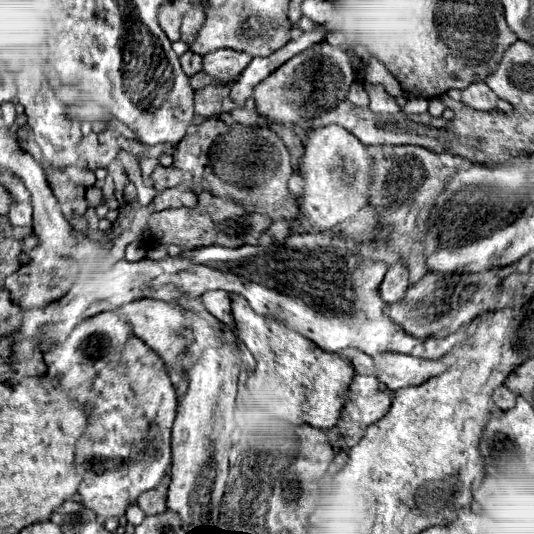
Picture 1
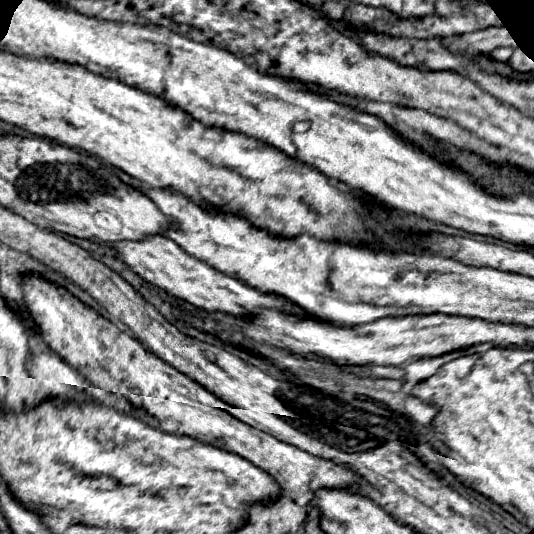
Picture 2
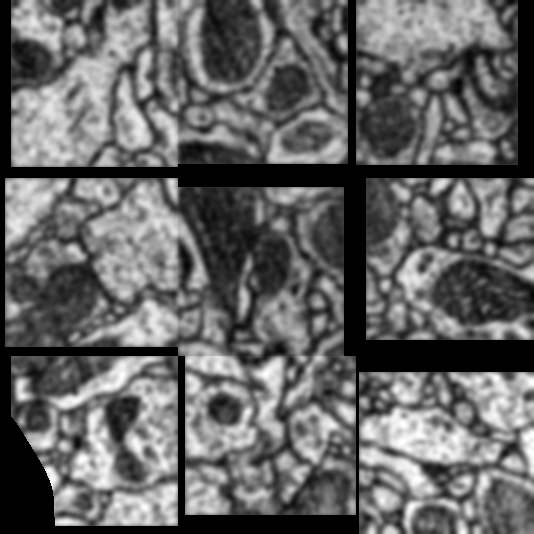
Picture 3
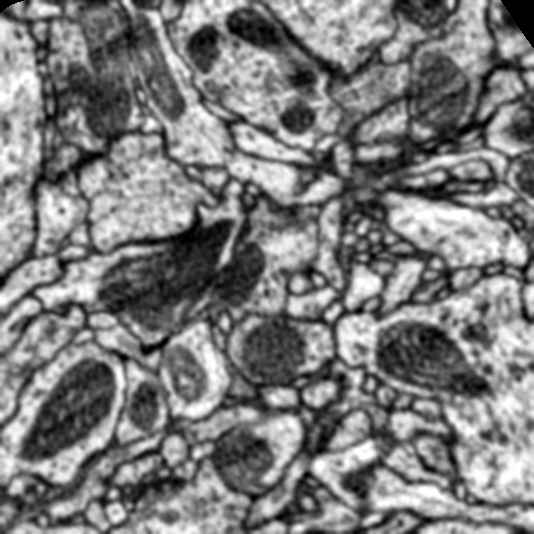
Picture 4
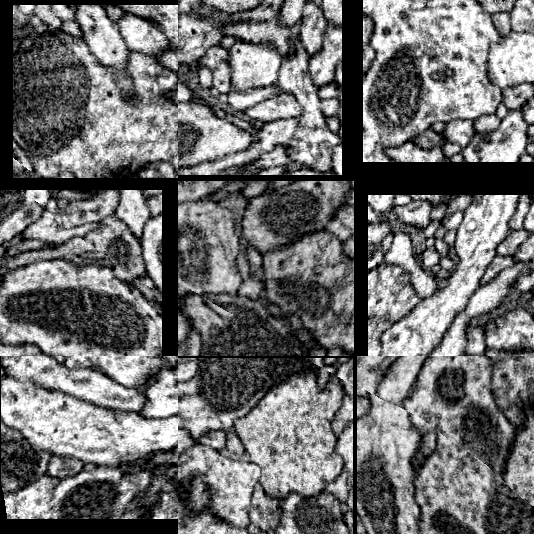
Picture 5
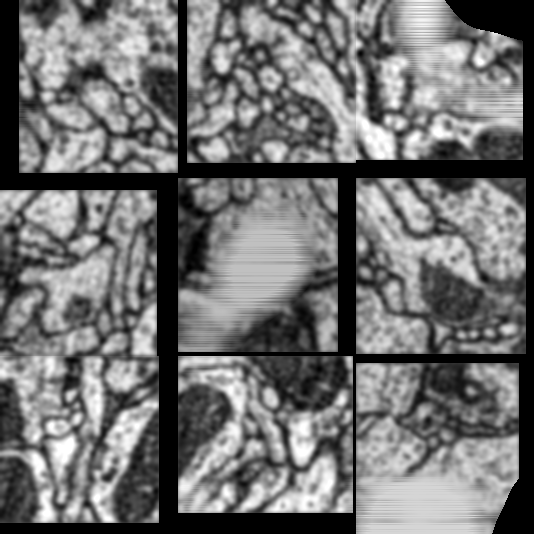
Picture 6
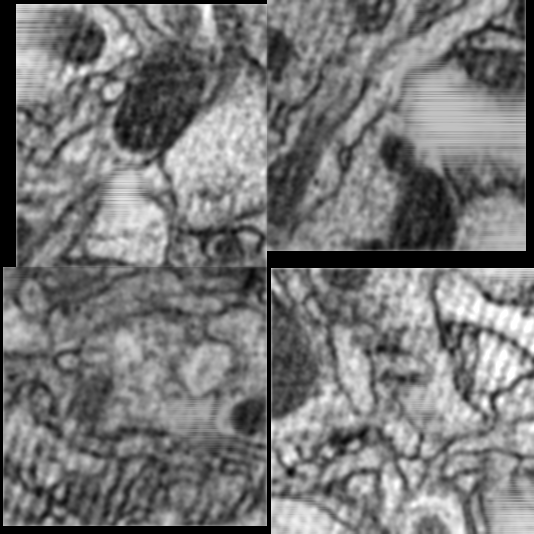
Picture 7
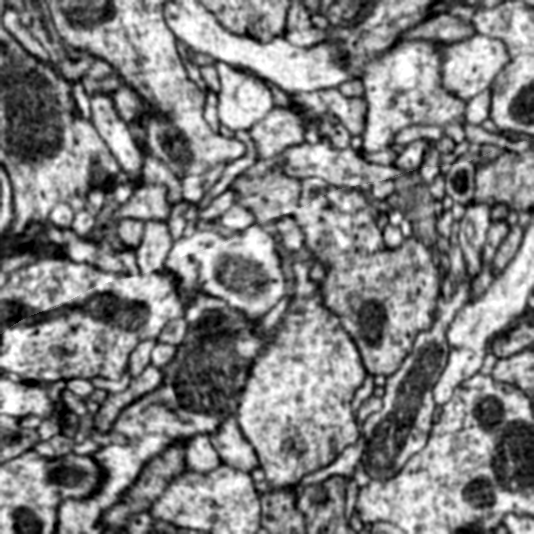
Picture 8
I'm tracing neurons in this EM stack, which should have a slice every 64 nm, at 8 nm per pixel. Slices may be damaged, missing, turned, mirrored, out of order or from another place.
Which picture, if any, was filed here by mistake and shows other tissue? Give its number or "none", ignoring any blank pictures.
2

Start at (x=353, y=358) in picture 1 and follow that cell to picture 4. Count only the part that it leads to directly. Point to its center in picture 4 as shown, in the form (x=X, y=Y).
(x=70, y=253)

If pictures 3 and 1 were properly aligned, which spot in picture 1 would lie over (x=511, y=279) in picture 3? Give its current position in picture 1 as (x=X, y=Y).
(x=150, y=33)

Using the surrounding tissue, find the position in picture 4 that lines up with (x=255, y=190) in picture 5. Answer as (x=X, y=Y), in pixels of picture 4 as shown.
(x=261, y=388)

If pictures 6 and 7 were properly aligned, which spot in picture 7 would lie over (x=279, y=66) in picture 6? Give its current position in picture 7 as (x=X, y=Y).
(x=154, y=500)

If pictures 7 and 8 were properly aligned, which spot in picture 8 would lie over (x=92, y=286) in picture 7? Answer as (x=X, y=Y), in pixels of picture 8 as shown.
(x=357, y=15)

